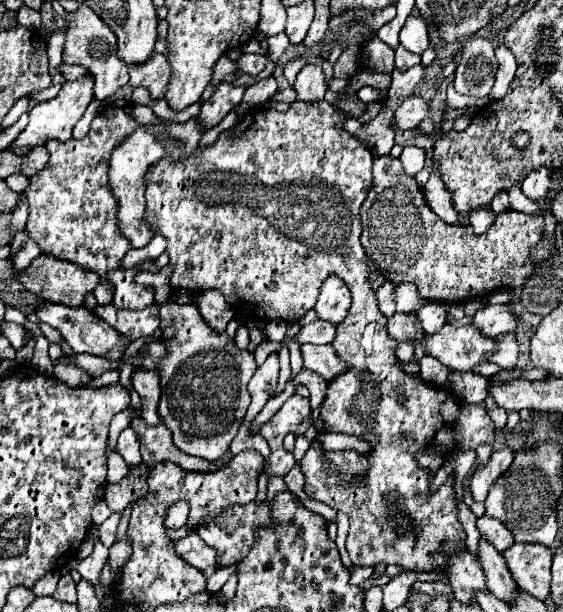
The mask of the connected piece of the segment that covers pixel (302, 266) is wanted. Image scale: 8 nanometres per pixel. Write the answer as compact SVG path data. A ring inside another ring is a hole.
M298 100L286 112L270 108L252 112L252 116L246 116L238 126L222 132L216 144L204 150L196 148L190 158L182 156L176 164L170 164L166 156L166 160L160 160L156 168L150 168L146 188L146 220L148 226L152 226L152 232L162 234L168 240L166 252L170 254L170 266L174 268L170 276L172 288L188 288L194 292L216 288L224 294L232 308L238 308L240 314L256 320L298 322L304 312L314 308L322 282L330 274L336 274L348 286L352 294L352 306L342 326L338 326L332 346L340 360L350 366L350 370L336 376L328 384L320 418L326 424L326 432L354 434L370 440L374 444L374 448L368 452L370 468L362 482L340 484L340 476L336 474L322 476L324 460L320 460L320 456L324 450L320 444L314 444L300 462L306 476L304 492L312 500L324 502L330 508L350 516L346 550L354 566L376 566L384 562L400 564L404 570L434 572L440 564L444 564L446 550L464 546L466 534L458 522L458 508L452 488L454 476L450 476L436 494L428 494L430 470L420 468L414 460L414 454L430 446L442 448L448 454L470 446L474 450L478 444L494 440L494 422L486 414L484 402L468 406L454 392L450 392L450 388L430 386L416 376L404 374L398 366L398 358L394 356L396 340L392 340L386 332L386 316L380 312L376 294L372 292L366 254L360 244L360 206L372 186L372 152L350 132L338 128L338 124L346 118L348 116L344 116L326 100ZM396 386L404 388L408 404L396 404Z

